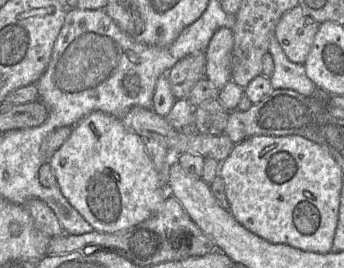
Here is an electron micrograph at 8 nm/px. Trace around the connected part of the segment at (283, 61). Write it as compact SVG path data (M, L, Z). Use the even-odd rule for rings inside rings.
M275 36L270 40L268 53L274 61L274 71L269 78L272 89L289 89L310 97L317 87L308 78L304 65L287 58Z

